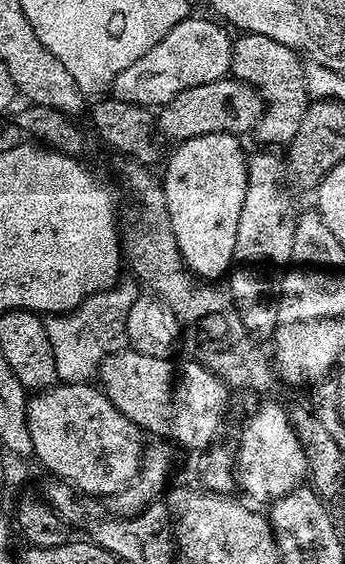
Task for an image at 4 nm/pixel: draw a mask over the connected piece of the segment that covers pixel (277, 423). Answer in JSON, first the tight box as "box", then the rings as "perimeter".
{"box":[236,402,307,504],"perimeter":[[[266,402],[243,424],[242,439],[238,442],[236,482],[237,478],[243,492],[247,494],[245,497],[254,504],[274,503],[285,494],[292,494],[307,481],[306,448],[302,446],[294,425],[290,423],[285,405],[282,407],[278,402]]]}

